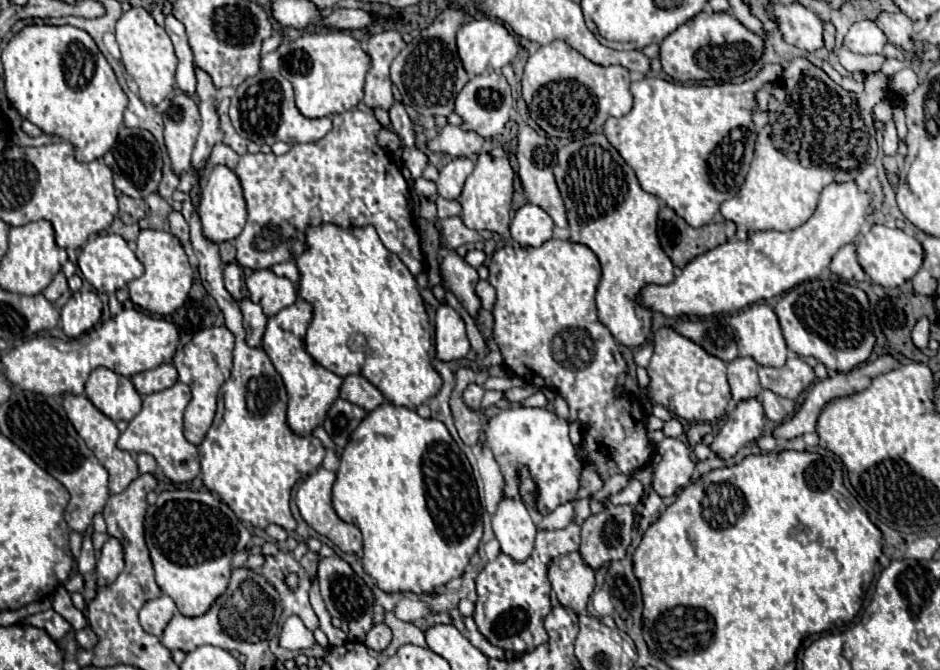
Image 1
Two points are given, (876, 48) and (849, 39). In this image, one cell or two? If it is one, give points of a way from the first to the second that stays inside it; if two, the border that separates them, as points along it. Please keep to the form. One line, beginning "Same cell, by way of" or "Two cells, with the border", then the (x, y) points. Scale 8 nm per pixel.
Same cell, by way of (864, 36)

